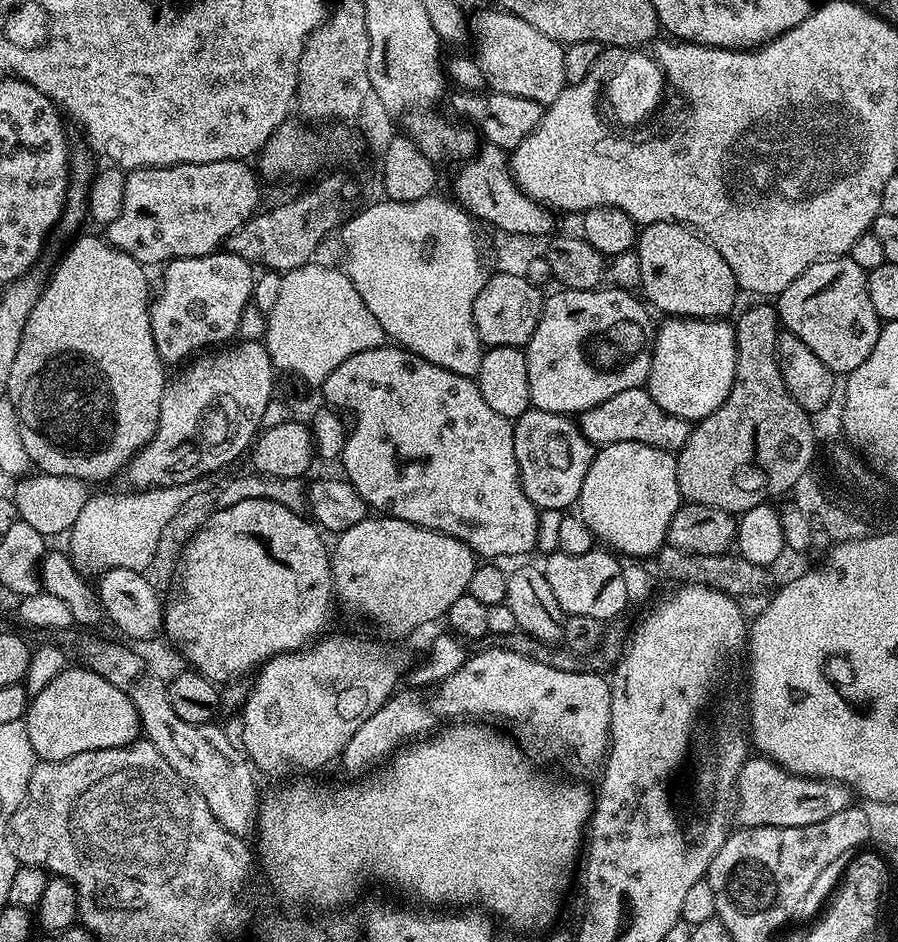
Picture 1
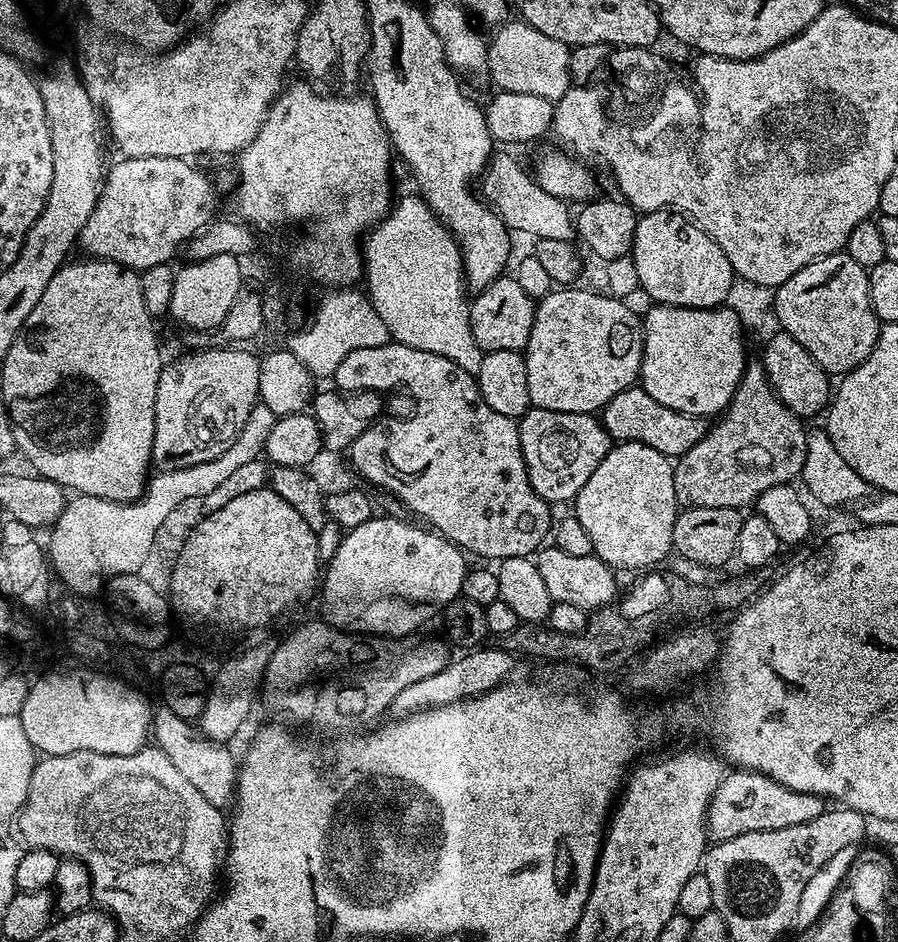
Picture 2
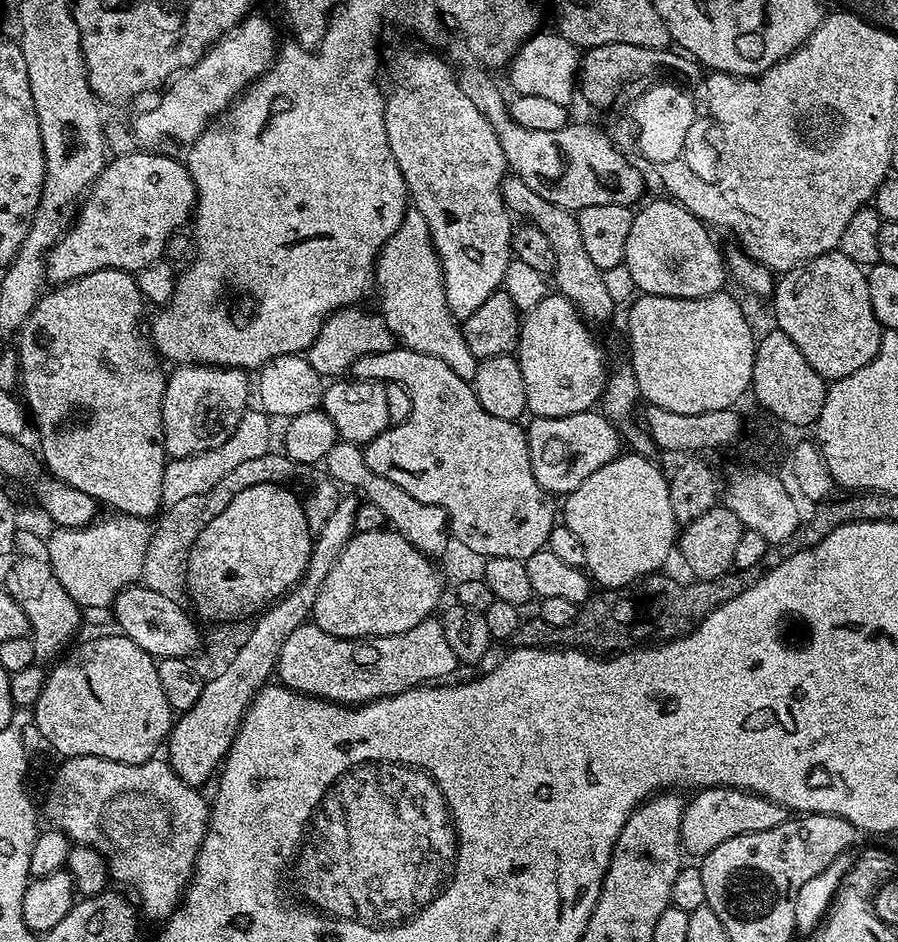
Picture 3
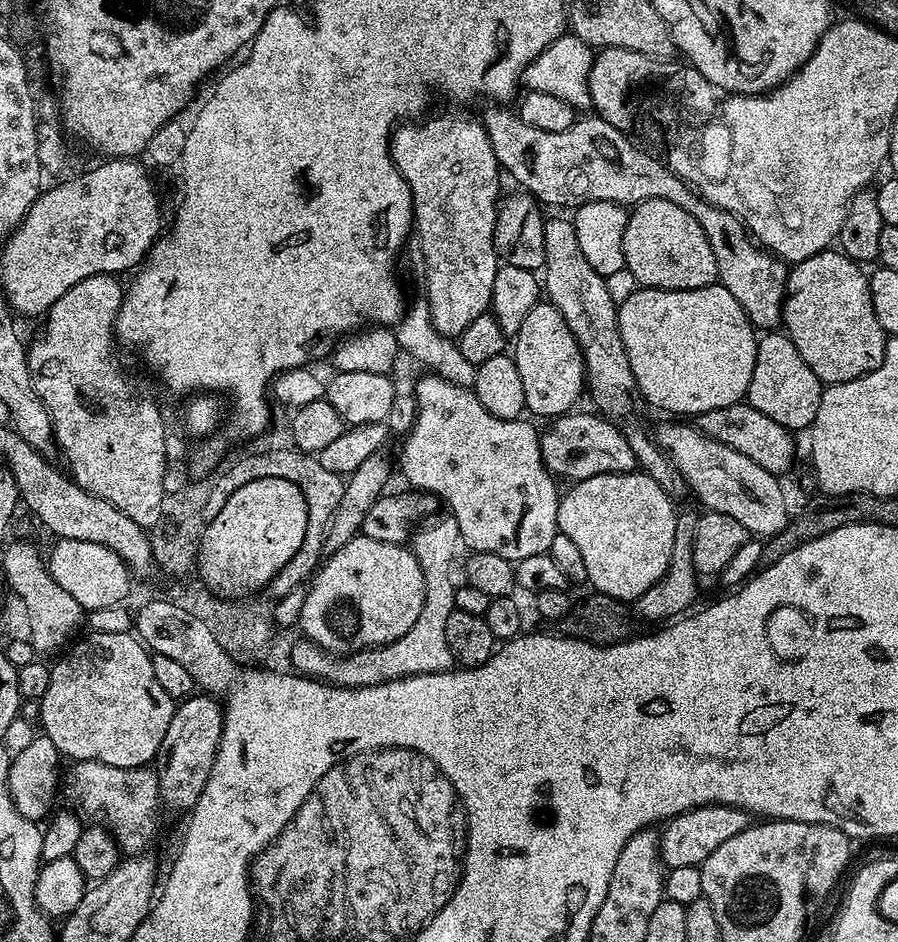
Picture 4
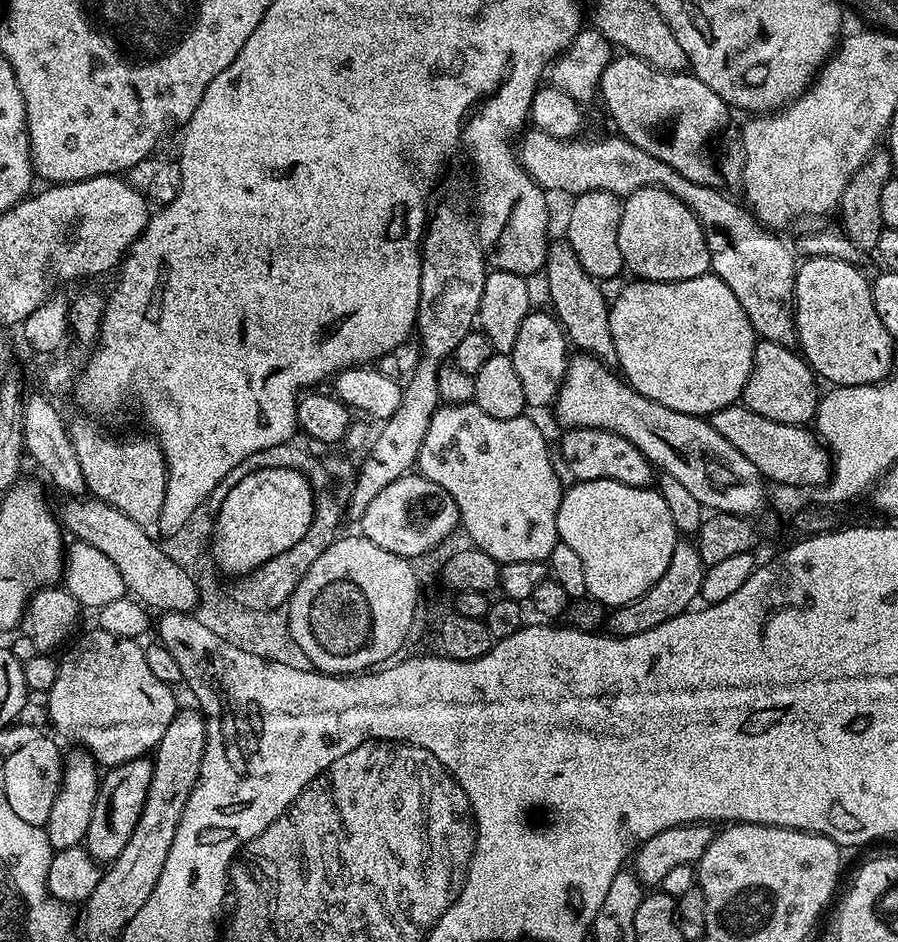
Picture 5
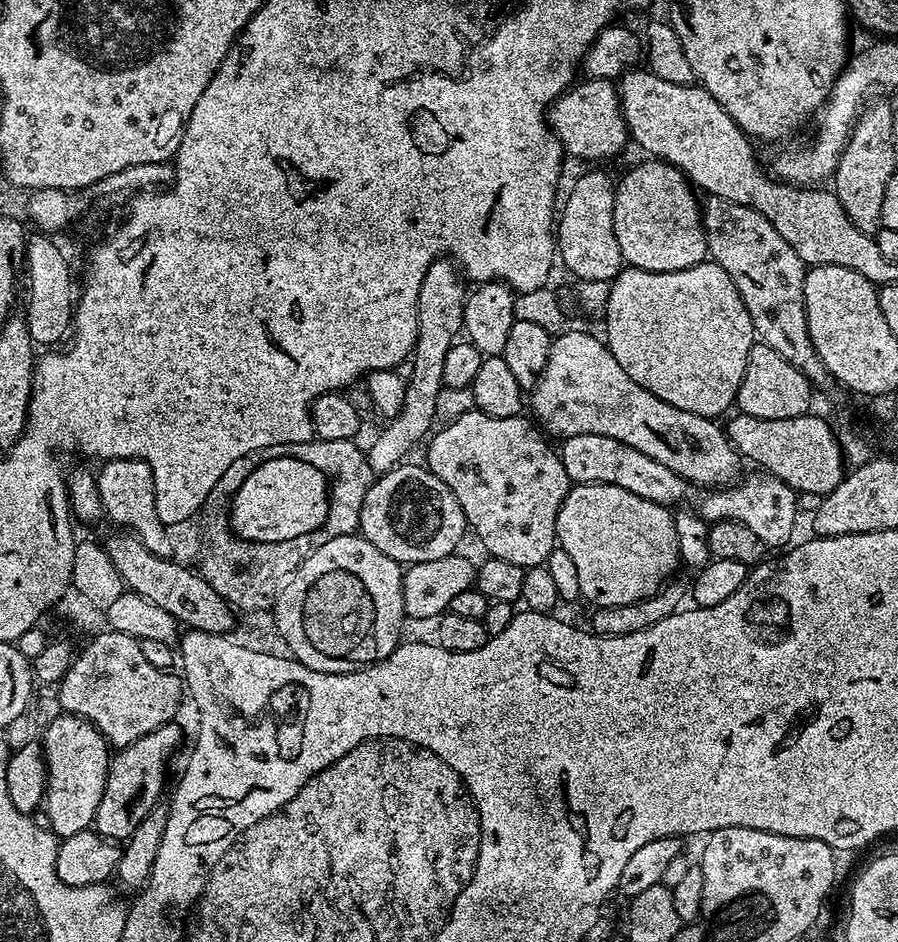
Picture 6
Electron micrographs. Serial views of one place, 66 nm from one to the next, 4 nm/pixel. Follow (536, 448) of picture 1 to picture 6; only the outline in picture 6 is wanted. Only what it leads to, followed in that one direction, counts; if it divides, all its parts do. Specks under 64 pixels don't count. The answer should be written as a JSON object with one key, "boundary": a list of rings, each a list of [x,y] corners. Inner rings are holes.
{"boundary":[[[578,434],[567,437],[559,445],[558,455],[566,470],[569,481],[578,484],[613,484],[622,486],[622,490],[630,490],[630,494],[638,494],[655,504],[680,506],[690,491],[687,480],[682,479],[674,470],[662,466],[662,462],[654,462],[654,458],[646,458],[642,450],[634,450],[634,446],[626,446],[626,442],[618,442],[602,434]]]}

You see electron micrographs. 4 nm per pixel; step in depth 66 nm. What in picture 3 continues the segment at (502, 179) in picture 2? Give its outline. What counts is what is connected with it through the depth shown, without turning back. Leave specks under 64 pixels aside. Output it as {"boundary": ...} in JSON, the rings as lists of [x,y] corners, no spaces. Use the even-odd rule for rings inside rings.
{"boundary":[[[508,174],[505,175],[502,185],[504,194],[504,205],[513,213],[521,212],[524,216],[529,216],[531,223],[550,241],[550,246],[554,250],[554,277],[556,276],[555,291],[564,296],[580,312],[580,315],[589,322],[595,320],[608,320],[612,316],[612,311],[617,311],[618,305],[611,300],[611,290],[609,281],[605,273],[598,266],[594,266],[590,259],[590,253],[582,243],[582,230],[578,230],[576,216],[567,212],[562,206],[554,206],[554,202],[546,202],[542,194],[534,194],[522,178]]]}

